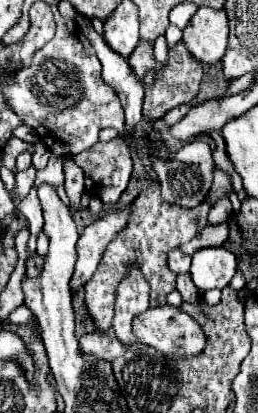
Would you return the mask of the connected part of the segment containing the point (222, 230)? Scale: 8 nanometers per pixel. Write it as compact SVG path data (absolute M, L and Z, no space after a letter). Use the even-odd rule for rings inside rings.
M220 223L220 225L206 225L192 241L184 243L180 249L188 255L196 253L198 249L204 247L216 247L216 245L224 245L224 241L228 239L228 223Z

